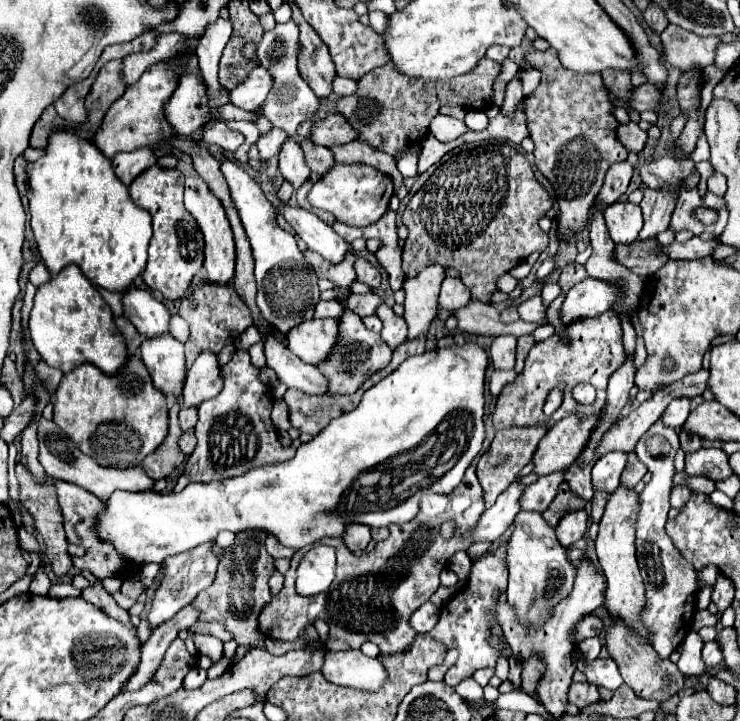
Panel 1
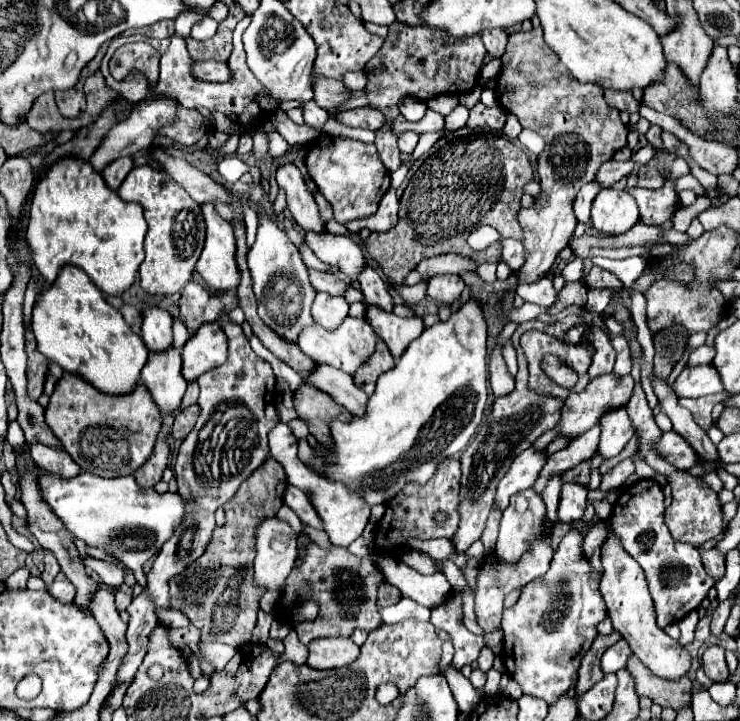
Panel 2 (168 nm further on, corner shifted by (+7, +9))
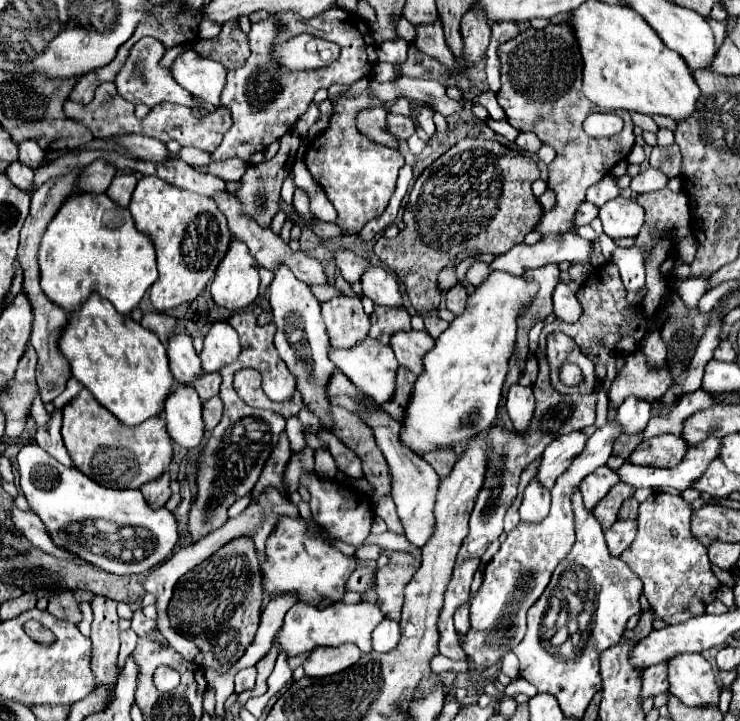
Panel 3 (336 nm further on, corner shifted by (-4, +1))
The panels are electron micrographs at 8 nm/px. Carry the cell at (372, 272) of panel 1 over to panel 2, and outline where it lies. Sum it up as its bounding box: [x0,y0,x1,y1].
[359,267,393,311]

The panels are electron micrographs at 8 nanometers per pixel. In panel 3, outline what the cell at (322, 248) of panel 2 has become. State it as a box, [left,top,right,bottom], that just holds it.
[362,265,402,305]

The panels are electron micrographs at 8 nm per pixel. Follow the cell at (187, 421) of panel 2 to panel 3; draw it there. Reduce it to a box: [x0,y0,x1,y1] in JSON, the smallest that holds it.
[202,397,222,435]

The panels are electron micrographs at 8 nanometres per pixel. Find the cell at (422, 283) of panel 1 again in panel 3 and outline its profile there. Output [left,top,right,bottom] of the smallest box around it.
[490,235,592,275]

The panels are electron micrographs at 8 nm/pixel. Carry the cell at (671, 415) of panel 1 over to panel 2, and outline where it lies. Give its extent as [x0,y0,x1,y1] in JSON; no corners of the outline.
[673,363,723,397]

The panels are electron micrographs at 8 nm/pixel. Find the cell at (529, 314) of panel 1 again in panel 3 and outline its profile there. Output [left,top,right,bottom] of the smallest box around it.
[554,283,582,323]

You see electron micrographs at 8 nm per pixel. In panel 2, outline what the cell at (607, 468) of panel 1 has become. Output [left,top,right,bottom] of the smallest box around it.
[599,407,633,459]

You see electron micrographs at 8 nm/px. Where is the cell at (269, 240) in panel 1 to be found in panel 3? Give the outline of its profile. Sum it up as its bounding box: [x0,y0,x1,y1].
[268,263,336,429]

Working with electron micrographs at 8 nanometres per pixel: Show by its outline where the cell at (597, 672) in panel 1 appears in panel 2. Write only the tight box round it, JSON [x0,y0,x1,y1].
[601,639,633,673]

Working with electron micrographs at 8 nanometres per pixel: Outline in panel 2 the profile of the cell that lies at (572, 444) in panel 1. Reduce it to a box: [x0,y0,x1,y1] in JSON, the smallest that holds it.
[557,373,633,435]

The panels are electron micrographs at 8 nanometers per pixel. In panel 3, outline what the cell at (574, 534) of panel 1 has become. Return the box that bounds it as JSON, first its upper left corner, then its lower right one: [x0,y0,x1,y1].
[580,467,620,513]

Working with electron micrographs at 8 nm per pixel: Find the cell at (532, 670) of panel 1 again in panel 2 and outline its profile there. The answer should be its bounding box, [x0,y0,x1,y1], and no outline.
[503,529,607,703]

